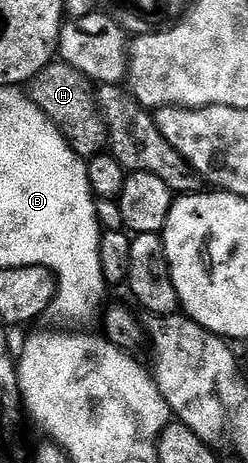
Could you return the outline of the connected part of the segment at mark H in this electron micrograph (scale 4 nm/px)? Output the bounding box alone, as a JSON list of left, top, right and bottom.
[29,63,108,159]

